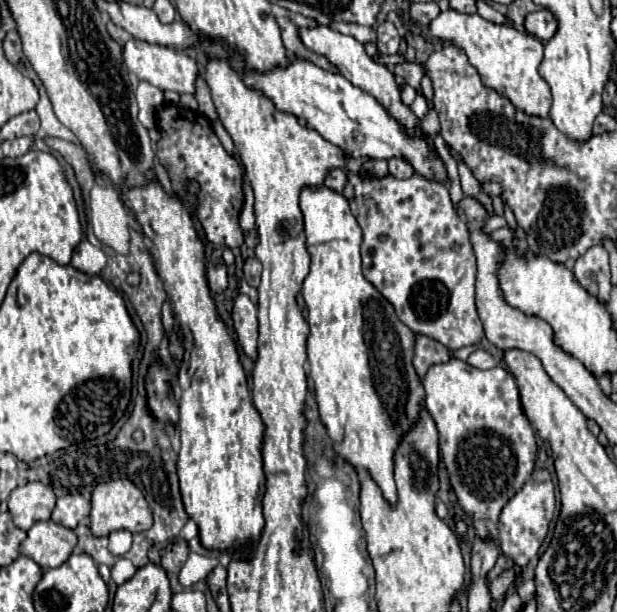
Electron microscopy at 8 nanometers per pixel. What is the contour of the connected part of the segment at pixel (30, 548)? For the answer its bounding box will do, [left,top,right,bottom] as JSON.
[20,520,76,570]

